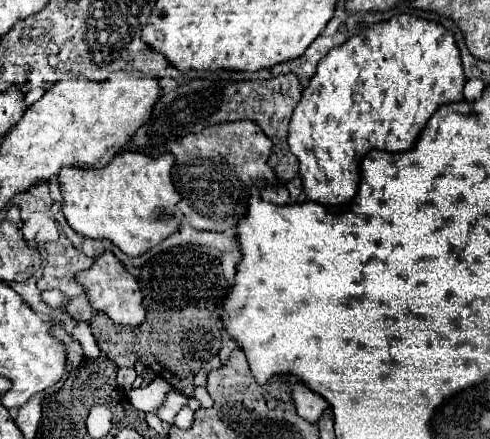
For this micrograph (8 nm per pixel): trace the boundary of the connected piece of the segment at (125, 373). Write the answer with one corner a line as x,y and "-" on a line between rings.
119,368
119,372
117,372
117,386
119,388
123,388
125,392
127,390
131,390
131,386
133,386
133,382
135,382
135,370
133,368

